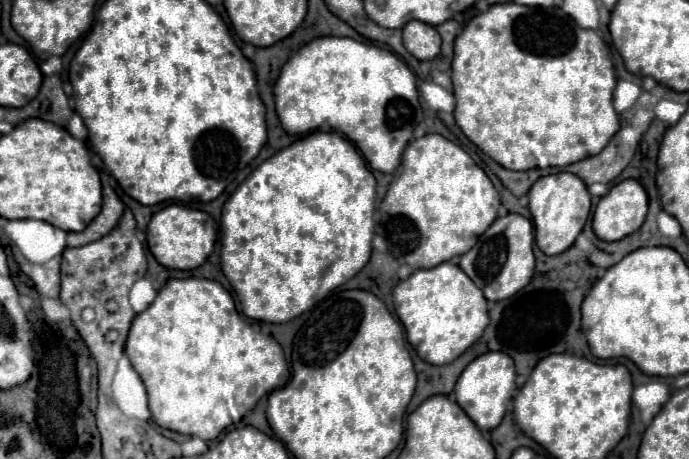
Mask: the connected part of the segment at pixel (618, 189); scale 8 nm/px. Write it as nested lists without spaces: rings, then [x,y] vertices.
[[[624,179],[604,195],[592,215],[592,229],[604,241],[618,241],[640,229],[648,213],[648,195],[636,179]]]

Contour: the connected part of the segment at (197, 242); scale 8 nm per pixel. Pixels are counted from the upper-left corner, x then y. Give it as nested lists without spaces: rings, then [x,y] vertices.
[[[168,205],[150,219],[146,229],[146,241],[150,253],[160,265],[168,269],[190,271],[200,267],[212,253],[216,241],[216,221],[204,211],[188,209],[184,205]]]

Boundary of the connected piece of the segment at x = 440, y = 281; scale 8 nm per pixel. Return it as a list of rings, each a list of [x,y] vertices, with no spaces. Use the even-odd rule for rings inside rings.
[[[450,261],[432,269],[414,271],[394,287],[392,297],[396,317],[406,329],[410,345],[420,359],[432,365],[452,363],[482,337],[488,325],[486,299],[480,287],[476,287],[476,283]]]

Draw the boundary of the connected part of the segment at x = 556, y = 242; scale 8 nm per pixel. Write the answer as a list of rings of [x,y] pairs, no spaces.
[[[556,173],[556,175],[540,177],[532,185],[528,197],[530,197],[528,207],[534,221],[534,231],[536,231],[536,245],[546,255],[560,255],[568,247],[572,247],[572,243],[576,241],[578,233],[582,231],[590,215],[590,193],[584,181],[572,173]]]

